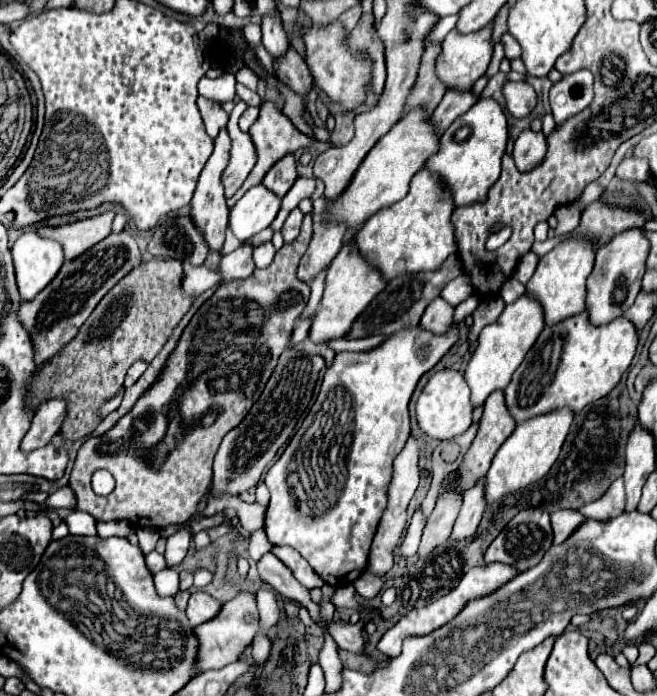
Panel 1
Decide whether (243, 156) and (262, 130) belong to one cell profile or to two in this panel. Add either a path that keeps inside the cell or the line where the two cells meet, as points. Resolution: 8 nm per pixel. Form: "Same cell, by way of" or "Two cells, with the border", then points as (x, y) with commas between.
Two cells, with the border (228, 200), (237, 194), (237, 191), (250, 175), (252, 168), (256, 165), (257, 154), (249, 133)

